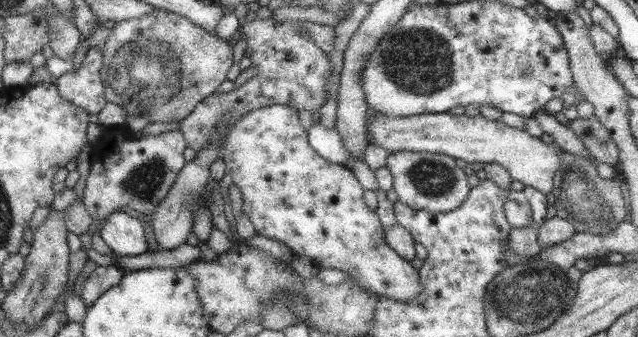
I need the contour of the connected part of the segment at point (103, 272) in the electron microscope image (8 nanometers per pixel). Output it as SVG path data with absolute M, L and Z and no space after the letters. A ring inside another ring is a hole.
M115 265L96 266L81 283L80 299L84 307L91 306L108 288L117 286L124 278L125 270Z

